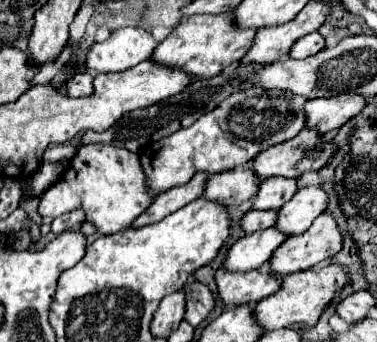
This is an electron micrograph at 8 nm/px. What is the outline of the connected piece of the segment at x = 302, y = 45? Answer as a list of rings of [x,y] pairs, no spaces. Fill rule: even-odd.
[[[312,32],[312,34],[306,34],[302,36],[298,42],[294,42],[294,46],[290,48],[288,56],[290,58],[308,58],[316,52],[320,52],[324,48],[324,38],[318,34],[318,32]]]

